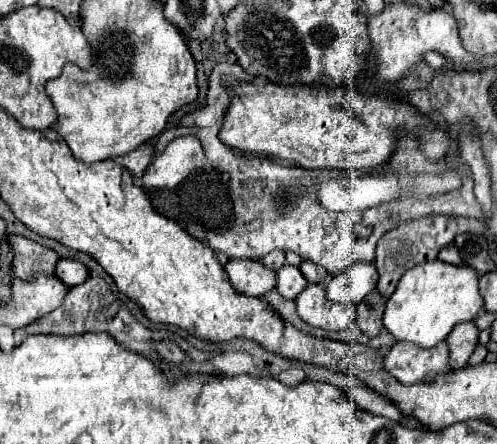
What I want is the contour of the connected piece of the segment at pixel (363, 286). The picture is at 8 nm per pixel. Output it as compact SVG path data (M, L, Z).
M356 262L330 280L330 284L326 286L326 296L330 302L356 306L364 300L366 294L370 294L376 288L376 282L378 272L374 264Z

